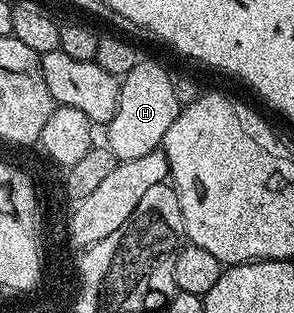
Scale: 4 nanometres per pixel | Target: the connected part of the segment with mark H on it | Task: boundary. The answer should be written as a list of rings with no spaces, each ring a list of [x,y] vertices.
[[[139,59],[131,71],[121,77],[117,115],[105,126],[105,145],[111,149],[118,162],[141,159],[141,155],[156,152],[165,139],[165,131],[173,127],[179,105],[172,74],[155,61]]]

